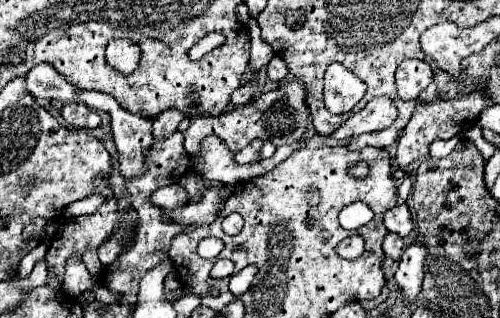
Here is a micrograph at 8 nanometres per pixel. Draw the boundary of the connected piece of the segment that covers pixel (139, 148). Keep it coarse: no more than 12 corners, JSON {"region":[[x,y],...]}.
{"region":[[96,91],[78,99],[112,117],[124,183],[146,173],[152,119]]}

